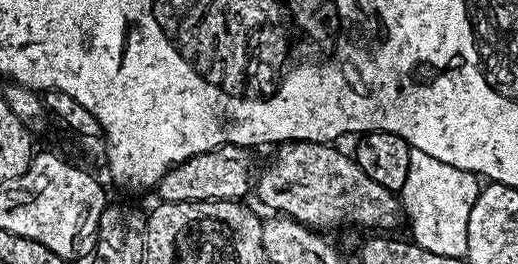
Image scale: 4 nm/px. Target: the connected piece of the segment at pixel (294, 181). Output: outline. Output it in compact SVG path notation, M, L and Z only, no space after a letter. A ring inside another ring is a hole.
M281 142L275 147L276 155L268 162L268 167L264 171L259 171L258 177L254 182L254 194L260 197L260 202L266 209L272 210L277 215L293 218L296 222L301 222L304 226L313 228L324 228L320 226L377 226L380 230L392 230L396 225L402 222L401 200L393 191L382 188L382 184L370 180L370 176L366 176L366 172L362 172L362 168L357 164L355 157L351 153L343 154L340 150L335 150L335 145L327 142Z

